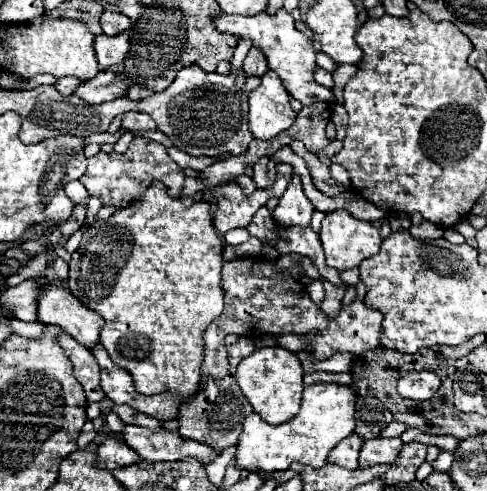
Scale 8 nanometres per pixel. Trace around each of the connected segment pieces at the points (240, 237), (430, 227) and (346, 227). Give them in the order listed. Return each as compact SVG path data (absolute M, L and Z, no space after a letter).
M232 230L232 232L224 234L224 240L226 240L226 244L230 244L230 246L236 246L236 244L242 244L242 242L246 242L248 238L250 238L248 230Z
M424 220L420 226L410 226L410 234L414 234L420 240L432 240L432 238L442 238L444 230L428 220Z
M334 210L334 212L326 214L326 218L322 220L320 240L322 240L322 246L324 246L328 266L332 266L336 270L356 268L364 258L374 256L378 252L380 244L382 244L382 238L378 234L378 230L370 222L356 220L346 210Z

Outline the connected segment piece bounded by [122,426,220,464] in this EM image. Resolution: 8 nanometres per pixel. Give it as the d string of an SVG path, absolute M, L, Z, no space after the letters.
M126 426L122 432L128 446L132 446L142 460L154 462L174 462L186 456L196 458L200 464L208 464L218 458L218 450L208 448L206 444L196 444L194 440L184 440L176 432L150 432L140 426Z

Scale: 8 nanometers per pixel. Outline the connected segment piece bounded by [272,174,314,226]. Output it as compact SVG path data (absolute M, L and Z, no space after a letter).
M292 174L292 180L290 180L286 192L280 196L278 206L274 208L272 216L282 226L308 226L312 212L314 212L314 206L302 192L300 176Z

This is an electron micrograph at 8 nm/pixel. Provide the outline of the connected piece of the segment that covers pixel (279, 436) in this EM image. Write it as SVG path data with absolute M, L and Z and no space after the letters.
M318 382L304 388L304 400L298 416L280 426L270 426L258 414L252 412L242 426L238 452L236 452L238 466L248 472L288 470L292 462L312 464L312 468L322 468L328 462L330 450L340 440L344 440L354 432L356 428L354 404L356 404L356 392L352 386Z

